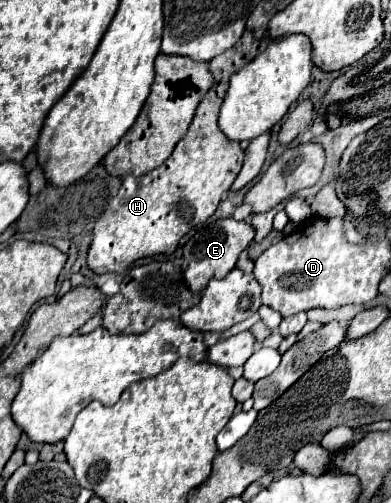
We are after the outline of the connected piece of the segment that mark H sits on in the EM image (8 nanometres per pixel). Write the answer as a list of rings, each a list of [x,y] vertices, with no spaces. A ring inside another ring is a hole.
[[[244,31],[234,47],[210,61],[214,85],[198,103],[194,119],[172,155],[152,173],[140,177],[126,175],[118,195],[96,221],[94,239],[88,249],[88,267],[94,273],[124,273],[138,259],[174,253],[180,239],[216,211],[222,193],[230,189],[244,161],[240,145],[218,129],[218,109],[228,91],[230,77],[260,55],[266,45],[268,39],[254,39],[252,31]]]

